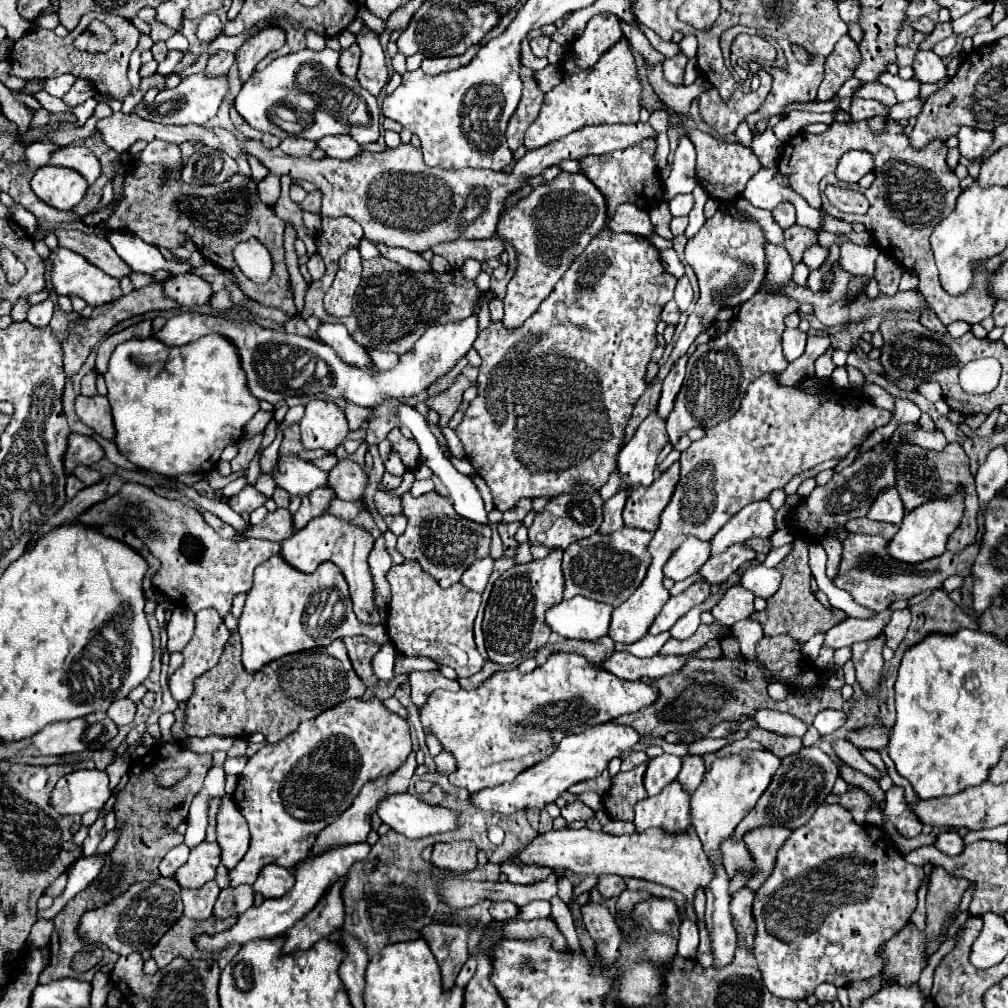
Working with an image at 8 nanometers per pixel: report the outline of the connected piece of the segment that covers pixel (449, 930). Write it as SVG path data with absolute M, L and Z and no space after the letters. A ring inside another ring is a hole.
M433 923L425 925L421 931L421 937L429 943L443 975L443 987L451 989L455 985L455 977L463 963L467 961L467 939L469 939L469 927L467 925L443 925Z

